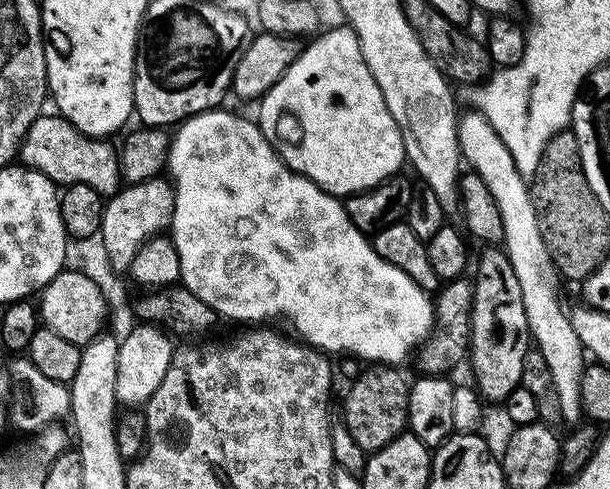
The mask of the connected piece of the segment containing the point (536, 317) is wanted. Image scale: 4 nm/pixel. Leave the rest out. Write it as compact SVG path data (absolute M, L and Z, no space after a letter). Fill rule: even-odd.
M478 110L462 113L457 128L460 157L466 165L468 162L468 167L474 173L481 176L501 215L503 251L513 267L513 272L516 273L517 280L520 281L527 327L549 370L561 416L568 425L576 425L583 416L580 408L580 377L585 365L585 351L549 276L551 270L547 249L537 226L530 187L524 175L517 172L516 162L509 148L505 147L504 141L497 136L496 130L485 120L482 113Z

